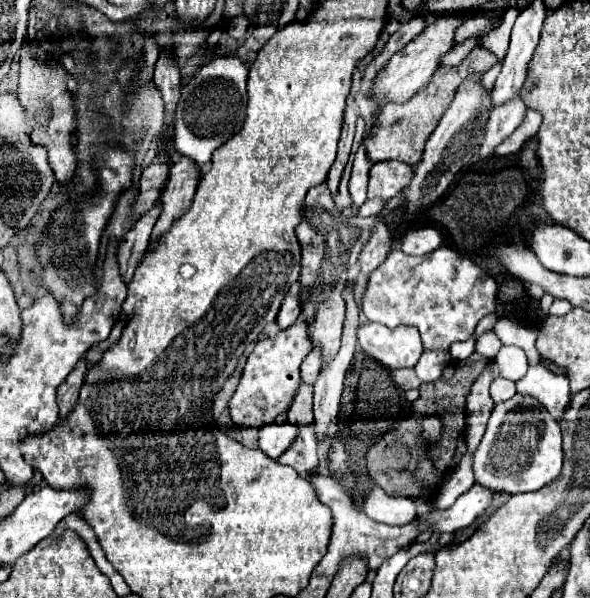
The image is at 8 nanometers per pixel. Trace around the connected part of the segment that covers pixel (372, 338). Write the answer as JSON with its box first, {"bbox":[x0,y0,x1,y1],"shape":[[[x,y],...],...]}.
{"bbox":[357,324,423,370],"shape":[[[363,324],[357,338],[361,350],[367,356],[391,370],[415,368],[423,354],[423,344],[417,328],[411,326],[399,326],[397,330],[389,330],[381,324]]]}

